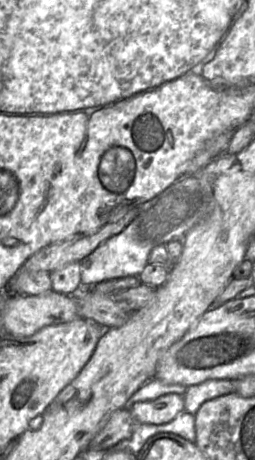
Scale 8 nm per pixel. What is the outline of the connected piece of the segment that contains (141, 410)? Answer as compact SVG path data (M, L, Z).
M169 393L156 399L130 405L130 413L139 424L165 424L184 411L183 395Z

